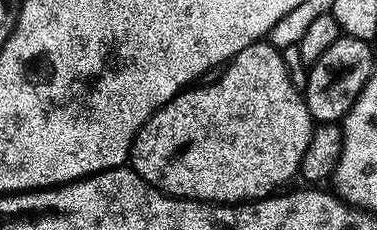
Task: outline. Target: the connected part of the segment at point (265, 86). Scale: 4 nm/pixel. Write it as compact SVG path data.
M267 40L254 41L250 47L238 51L238 55L223 66L222 72L224 74L209 85L197 84L177 93L152 114L132 140L131 169L146 179L146 183L171 197L213 203L259 201L261 197L273 196L300 172L314 122L303 92L290 83L283 52Z

